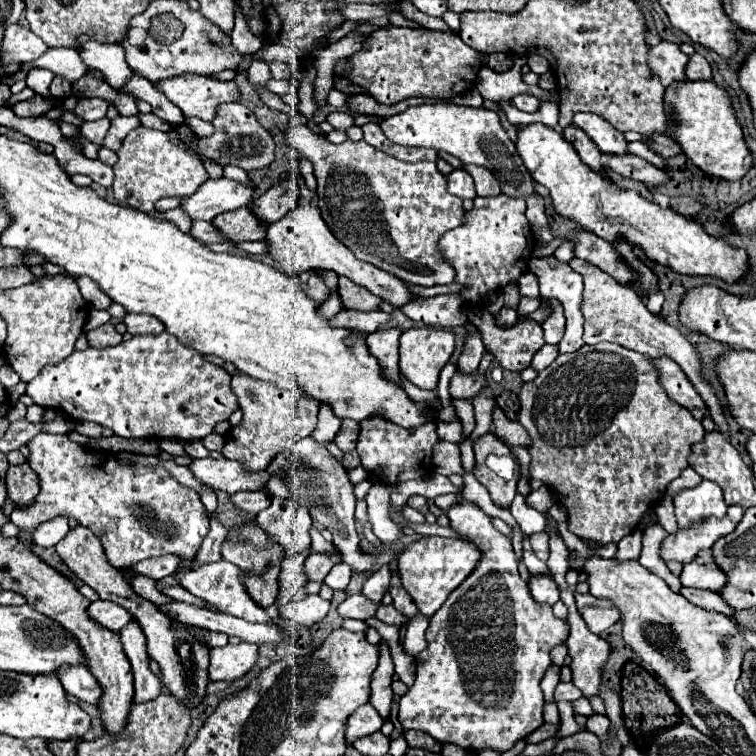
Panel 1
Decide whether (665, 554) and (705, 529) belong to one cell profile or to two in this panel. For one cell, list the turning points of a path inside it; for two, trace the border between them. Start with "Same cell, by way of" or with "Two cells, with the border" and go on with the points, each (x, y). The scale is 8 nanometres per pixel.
Same cell, by way of (687, 544)

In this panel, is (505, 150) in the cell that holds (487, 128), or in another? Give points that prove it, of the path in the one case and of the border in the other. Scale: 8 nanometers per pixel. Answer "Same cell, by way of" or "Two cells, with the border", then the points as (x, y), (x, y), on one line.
Same cell, by way of (490, 143)

